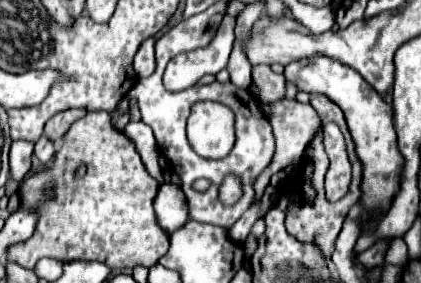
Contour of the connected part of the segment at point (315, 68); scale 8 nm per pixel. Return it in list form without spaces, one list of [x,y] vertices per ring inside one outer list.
[[[314,55],[314,59],[300,59],[298,63],[288,63],[284,67],[284,75],[290,83],[298,87],[298,91],[322,93],[344,111],[348,131],[356,145],[356,155],[364,171],[360,203],[366,203],[366,217],[370,213],[386,213],[394,195],[400,189],[404,167],[404,157],[396,145],[392,107],[384,103],[384,99],[372,87],[368,87],[358,71],[346,67],[344,63],[338,63],[336,59],[326,59],[324,55]]]

